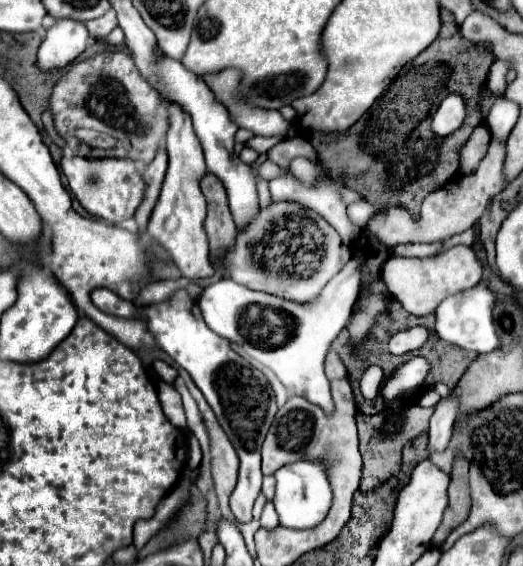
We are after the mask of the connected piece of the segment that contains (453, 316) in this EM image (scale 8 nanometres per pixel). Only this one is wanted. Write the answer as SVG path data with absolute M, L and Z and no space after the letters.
M482 279L477 286L455 294L453 298L447 298L441 302L441 306L435 310L437 322L435 322L435 332L439 334L441 340L453 342L459 348L465 350L479 350L479 352L489 352L499 345L499 337L495 331L495 318L493 318L493 308L496 295L489 290L487 280Z

